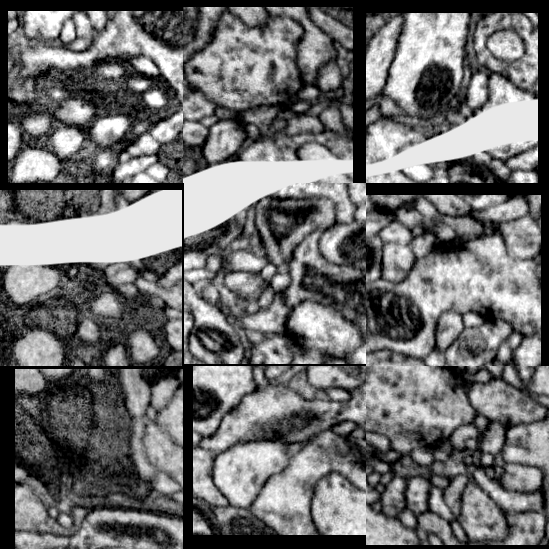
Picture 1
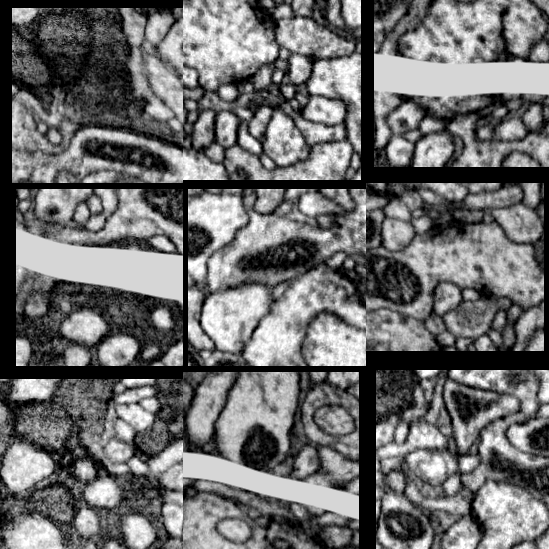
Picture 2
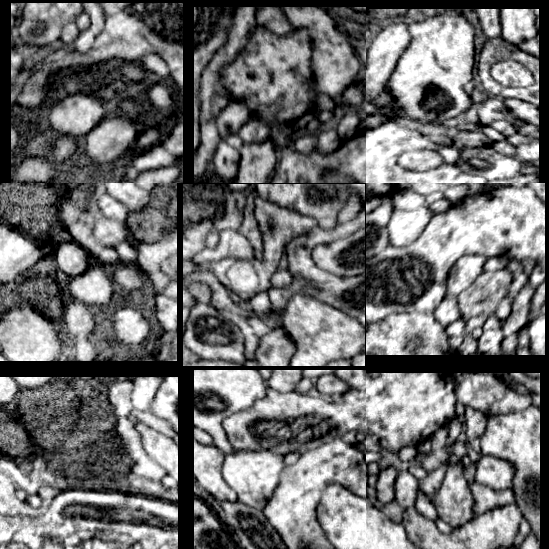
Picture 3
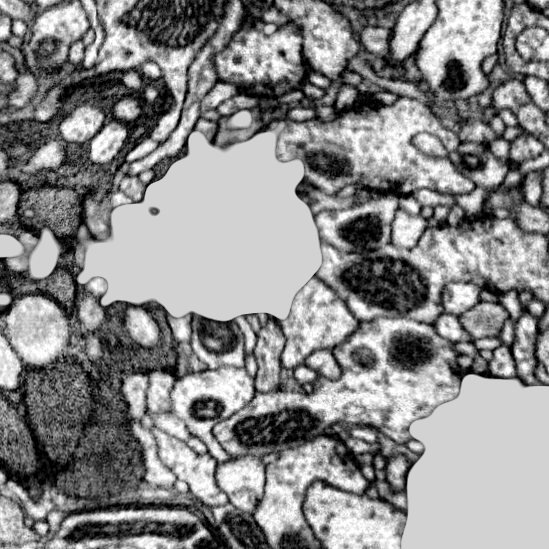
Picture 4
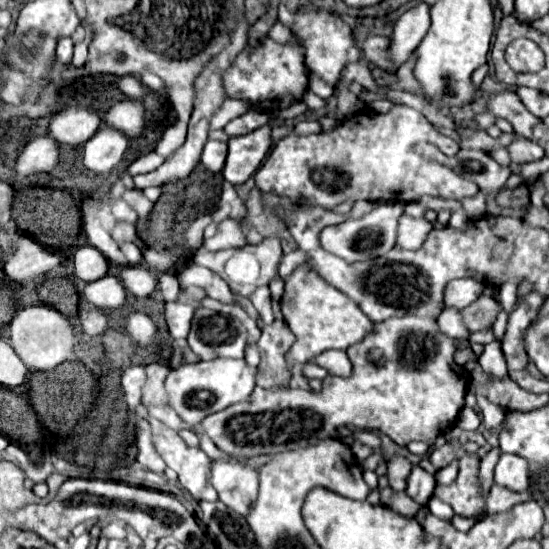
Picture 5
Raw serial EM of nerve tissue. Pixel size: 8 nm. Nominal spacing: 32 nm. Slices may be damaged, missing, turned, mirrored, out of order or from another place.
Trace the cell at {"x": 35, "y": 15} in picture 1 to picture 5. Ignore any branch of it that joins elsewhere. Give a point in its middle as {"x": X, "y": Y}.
{"x": 32, "y": 49}

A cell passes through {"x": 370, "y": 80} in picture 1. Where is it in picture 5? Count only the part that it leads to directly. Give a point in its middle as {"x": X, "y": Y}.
{"x": 414, "y": 24}

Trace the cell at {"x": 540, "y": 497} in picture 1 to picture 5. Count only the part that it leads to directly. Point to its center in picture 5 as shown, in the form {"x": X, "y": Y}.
{"x": 499, "y": 501}

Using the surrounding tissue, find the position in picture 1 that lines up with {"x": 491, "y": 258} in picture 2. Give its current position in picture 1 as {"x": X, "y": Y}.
{"x": 494, "y": 275}

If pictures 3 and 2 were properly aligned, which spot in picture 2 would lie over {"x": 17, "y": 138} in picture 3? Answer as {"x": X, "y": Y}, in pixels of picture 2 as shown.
{"x": 31, "y": 349}

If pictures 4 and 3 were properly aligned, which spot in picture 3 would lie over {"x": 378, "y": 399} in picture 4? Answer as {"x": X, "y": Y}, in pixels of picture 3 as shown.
{"x": 380, "y": 410}

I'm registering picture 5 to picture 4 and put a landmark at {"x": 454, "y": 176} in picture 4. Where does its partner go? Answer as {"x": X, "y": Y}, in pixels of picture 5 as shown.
{"x": 456, "y": 180}

